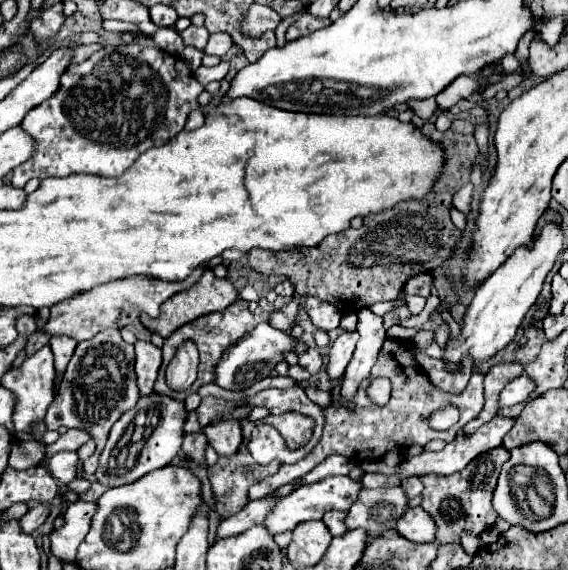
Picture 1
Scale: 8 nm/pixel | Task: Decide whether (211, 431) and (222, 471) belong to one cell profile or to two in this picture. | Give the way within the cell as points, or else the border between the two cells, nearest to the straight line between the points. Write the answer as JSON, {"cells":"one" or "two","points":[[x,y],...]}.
{"cells":"two","points":[[219,455],[224,457],[233,457],[240,450],[241,444],[243,443],[243,433],[240,421]]}

